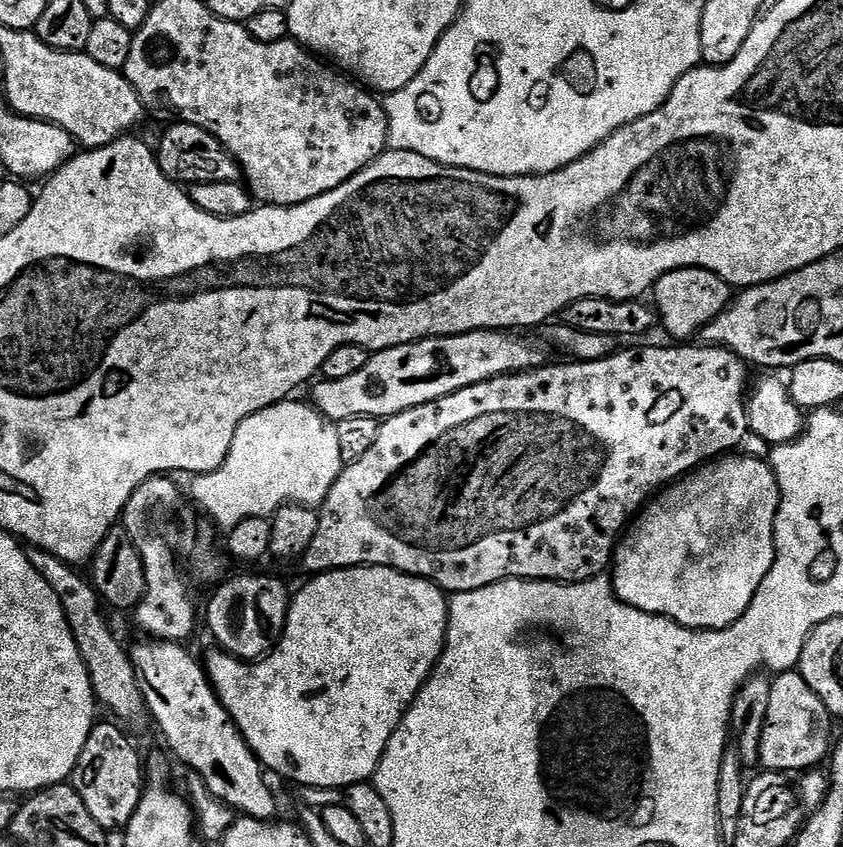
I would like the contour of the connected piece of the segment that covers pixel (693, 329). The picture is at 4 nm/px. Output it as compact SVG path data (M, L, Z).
M701 268L674 270L660 279L654 289L654 307L662 321L662 328L673 336L673 341L684 342L687 336L695 337L714 317L722 314L733 299L730 285L718 274Z

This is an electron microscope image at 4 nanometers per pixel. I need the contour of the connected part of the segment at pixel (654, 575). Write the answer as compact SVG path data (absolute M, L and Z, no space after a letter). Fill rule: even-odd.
M725 454L689 472L687 476L675 481L671 486L665 487L639 513L638 519L627 529L626 535L616 545L614 563L610 568L610 579L613 588L616 590L616 597L624 604L634 606L643 612L651 612L654 616L666 616L669 620L674 621L675 624L681 624L684 628L715 630L730 627L734 622L738 622L738 618L742 618L742 614L746 614L754 594L758 594L758 586L762 586L766 574L770 574L770 570L774 566L774 558L776 557L776 515L779 509L780 487L775 474L772 473L772 466L768 460L759 460L753 456L743 454Z

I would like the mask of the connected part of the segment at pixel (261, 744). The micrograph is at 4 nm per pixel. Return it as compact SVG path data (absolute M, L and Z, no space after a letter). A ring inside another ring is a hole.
M365 566L362 568L335 568L333 572L322 572L311 577L312 580L300 593L293 595L291 597L290 603L288 605L288 621L284 627L284 635L281 636L280 640L276 644L275 648L266 656L261 656L259 660L254 660L251 662L245 662L238 659L237 656L230 656L227 652L223 650L215 650L206 659L206 671L208 673L209 680L212 681L213 688L216 689L216 697L220 699L220 705L223 706L229 714L232 715L232 720L238 726L238 730L246 738L246 742L250 746L250 750L253 754L260 759L261 765L269 773L277 772L280 776L285 776L288 780L293 780L294 783L300 784L304 788L337 788L341 790L346 790L352 784L362 784L371 781L376 774L376 767L378 762L382 758L382 754L386 750L386 746L390 742L390 738L394 734L394 730L398 730L398 726L402 722L402 718L406 714L406 710L414 702L414 698L420 692L420 687L428 681L428 676L432 673L432 669L435 668L440 657L444 654L444 645L448 639L448 602L449 597L446 595L443 588L438 587L433 580L427 580L421 576L411 576L405 572L400 572L397 568L378 568L375 566Z

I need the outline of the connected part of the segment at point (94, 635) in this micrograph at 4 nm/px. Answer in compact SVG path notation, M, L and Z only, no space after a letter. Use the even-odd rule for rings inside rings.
M32 548L30 555L33 566L40 571L42 578L46 578L46 582L50 582L50 590L54 590L54 594L58 594L62 602L64 613L72 627L74 642L78 642L82 662L86 662L86 670L90 674L90 682L97 701L103 707L105 704L117 716L113 717L125 725L136 724L140 719L145 719L144 695L132 665L129 649L120 645L120 640L116 637L111 622L108 621L109 613L100 599L100 593L85 577L83 580L76 573L79 571L73 565L62 562L62 558L40 548Z

